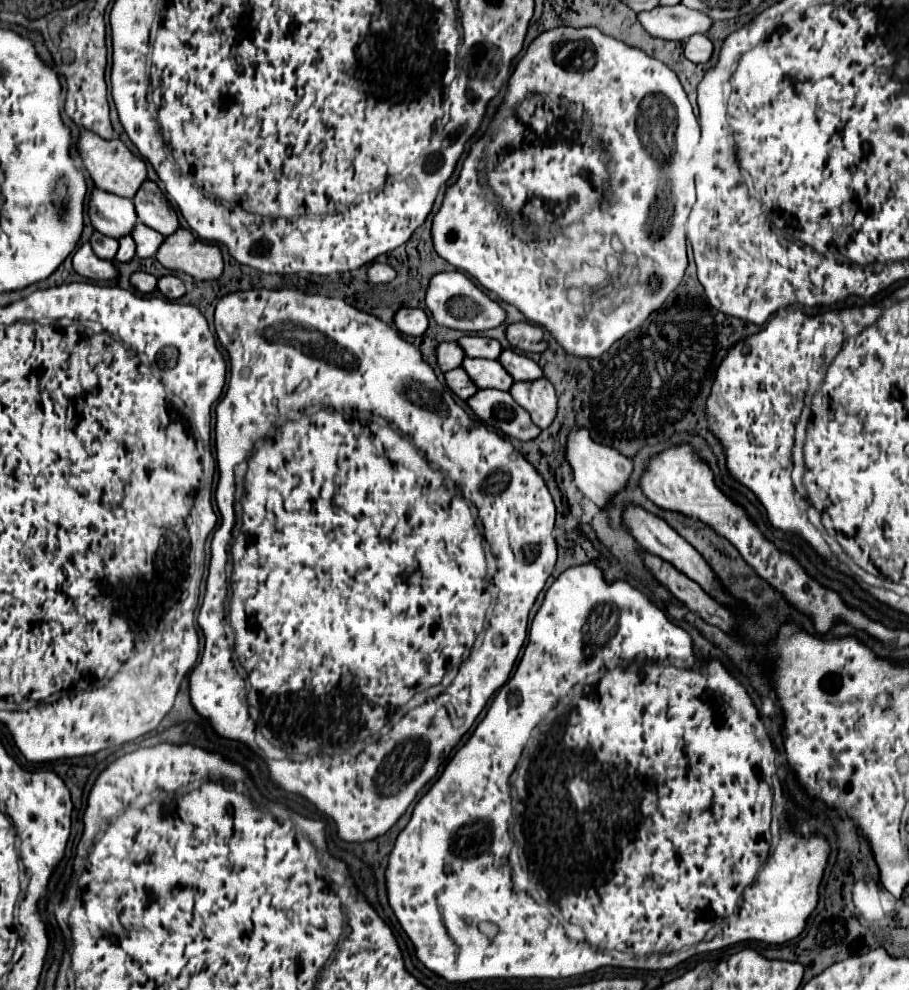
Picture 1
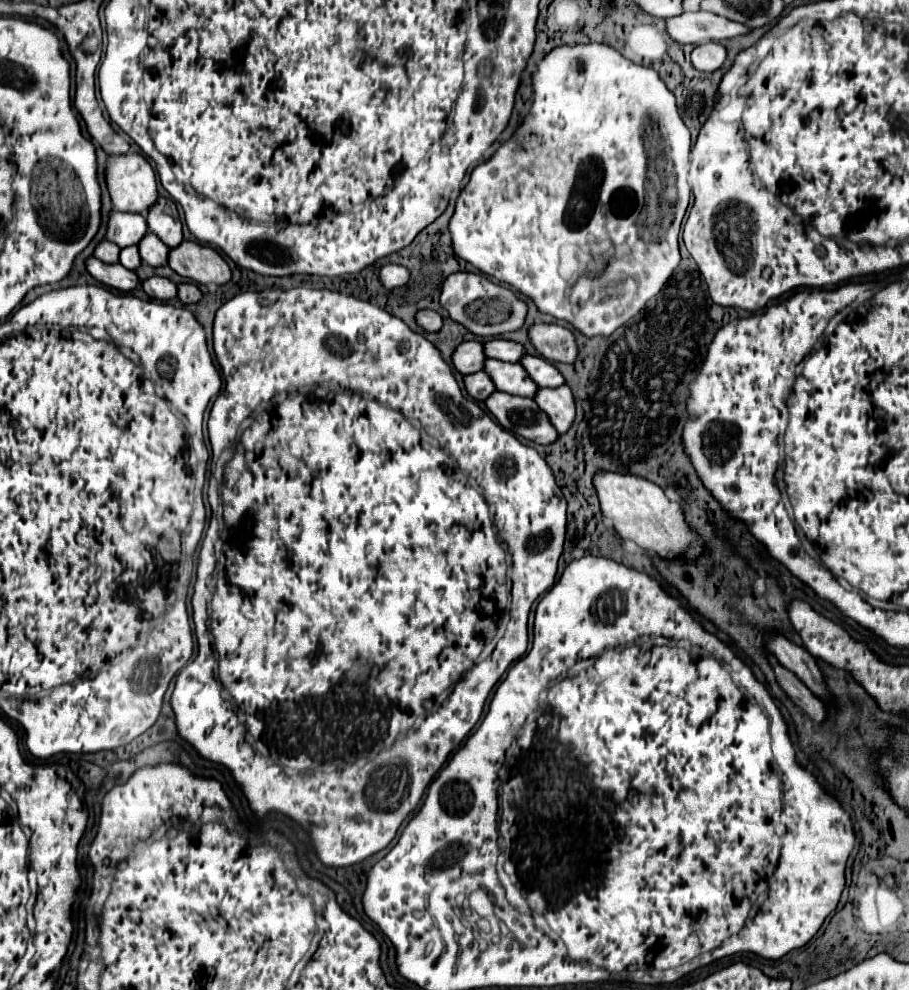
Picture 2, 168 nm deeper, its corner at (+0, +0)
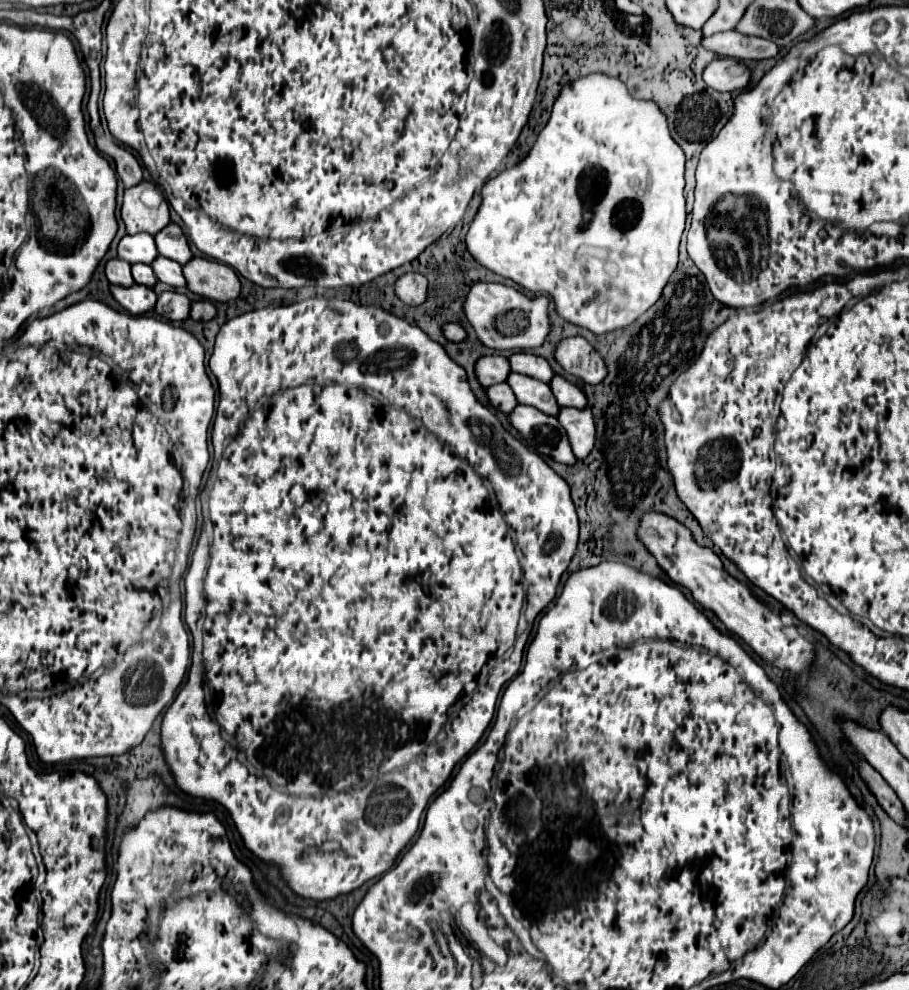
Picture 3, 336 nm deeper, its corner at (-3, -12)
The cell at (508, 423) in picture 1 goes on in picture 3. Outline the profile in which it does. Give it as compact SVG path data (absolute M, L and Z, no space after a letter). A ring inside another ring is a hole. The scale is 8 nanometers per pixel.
M518 405L510 415L510 421L520 431L524 443L532 451L540 455L548 455L558 463L566 463L566 465L576 463L568 435L556 417L544 415L534 407Z

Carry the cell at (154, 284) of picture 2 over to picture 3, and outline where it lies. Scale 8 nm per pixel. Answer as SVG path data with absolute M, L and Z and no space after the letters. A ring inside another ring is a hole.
M166 291L158 297L156 313L168 321L182 321L190 317L190 299L176 291Z

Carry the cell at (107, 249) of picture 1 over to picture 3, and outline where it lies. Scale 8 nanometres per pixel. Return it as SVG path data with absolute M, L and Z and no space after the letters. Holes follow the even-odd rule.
M110 259L106 263L106 277L112 285L120 285L120 287L130 287L134 285L132 273L130 273L130 265L122 259Z

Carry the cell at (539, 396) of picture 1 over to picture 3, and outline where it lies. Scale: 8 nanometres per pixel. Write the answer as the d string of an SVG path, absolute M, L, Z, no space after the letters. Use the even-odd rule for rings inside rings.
M562 407L558 413L558 421L566 429L572 451L578 459L584 459L590 455L594 449L596 441L596 425L590 409L572 409L572 407Z

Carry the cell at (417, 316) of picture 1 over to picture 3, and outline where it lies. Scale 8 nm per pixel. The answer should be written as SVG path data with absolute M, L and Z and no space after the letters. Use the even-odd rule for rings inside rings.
M446 323L442 327L442 331L444 331L444 335L446 335L448 341L456 341L456 343L464 341L468 337L468 333L464 331L464 327L460 323Z

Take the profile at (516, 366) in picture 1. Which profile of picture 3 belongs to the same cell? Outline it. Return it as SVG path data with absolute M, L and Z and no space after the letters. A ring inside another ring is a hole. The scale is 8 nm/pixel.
M560 375L554 377L554 381L550 383L550 389L552 389L554 397L558 399L558 403L564 405L564 407L576 407L576 409L588 407L586 395L584 395L576 385L572 385L570 381L566 381L566 379L560 377Z

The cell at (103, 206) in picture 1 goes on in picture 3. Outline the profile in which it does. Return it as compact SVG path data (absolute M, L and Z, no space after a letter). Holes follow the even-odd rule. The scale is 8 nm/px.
M146 233L124 235L118 245L118 257L128 261L130 265L134 265L134 263L152 265L152 261L158 257L154 237L150 237Z

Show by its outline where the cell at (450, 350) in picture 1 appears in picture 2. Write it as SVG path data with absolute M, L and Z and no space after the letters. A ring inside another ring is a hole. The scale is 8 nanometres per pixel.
M465 341L453 351L453 369L463 375L481 371L483 361L483 343L479 341Z

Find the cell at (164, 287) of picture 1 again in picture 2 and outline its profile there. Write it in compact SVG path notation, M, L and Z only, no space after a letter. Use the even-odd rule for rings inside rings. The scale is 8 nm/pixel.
M179 283L177 285L177 299L181 303L197 303L201 299L201 291L195 283Z

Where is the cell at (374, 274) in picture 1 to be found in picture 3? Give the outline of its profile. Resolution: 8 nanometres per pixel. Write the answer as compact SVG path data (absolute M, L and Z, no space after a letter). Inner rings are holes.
M406 273L396 281L394 289L404 303L422 305L428 297L428 279L420 273Z

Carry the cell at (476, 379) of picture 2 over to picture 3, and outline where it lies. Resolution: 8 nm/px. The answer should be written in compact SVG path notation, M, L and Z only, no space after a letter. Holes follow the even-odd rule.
M500 383L500 385L488 387L486 393L488 393L490 403L492 403L498 411L502 411L502 413L506 413L506 415L510 415L510 413L514 411L514 407L518 405L518 401L516 401L516 397L514 397L514 391L510 389L508 383Z

